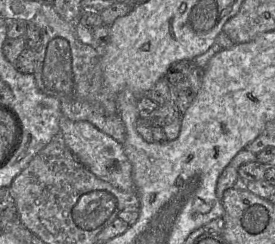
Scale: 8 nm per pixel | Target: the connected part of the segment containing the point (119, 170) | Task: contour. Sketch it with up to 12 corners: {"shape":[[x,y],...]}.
{"shape":[[63,115],[65,145],[89,171],[135,191],[120,142]]}

